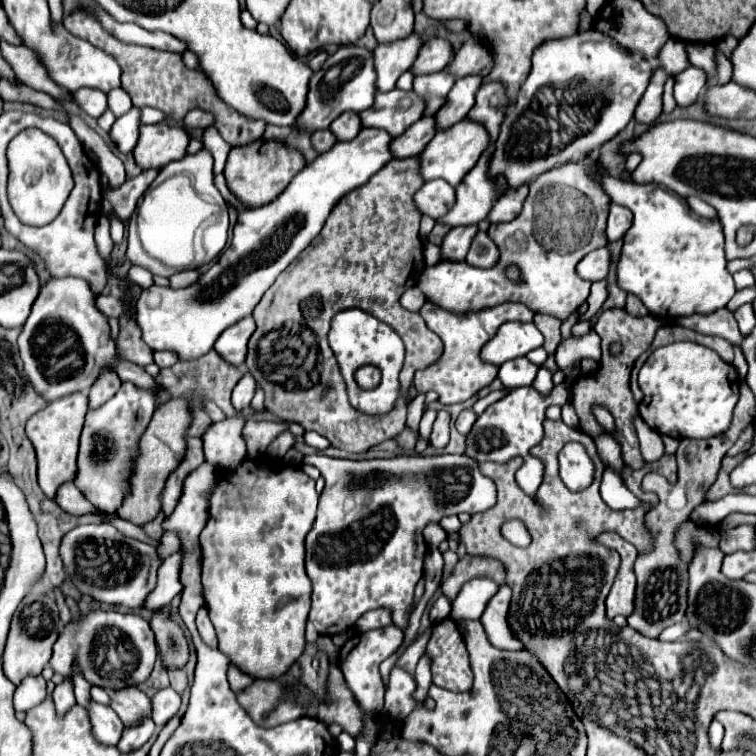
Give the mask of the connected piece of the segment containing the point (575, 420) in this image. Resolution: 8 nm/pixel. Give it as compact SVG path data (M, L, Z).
M571 403L565 404L561 409L562 420L570 427L579 426L579 418Z

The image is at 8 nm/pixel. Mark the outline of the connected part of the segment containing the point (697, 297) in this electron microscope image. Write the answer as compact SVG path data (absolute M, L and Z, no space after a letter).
M598 170L598 182L602 190L608 194L612 204L620 204L630 208L633 221L630 229L624 235L622 252L616 264L616 282L620 290L626 294L634 294L642 300L648 312L660 320L664 318L680 318L692 314L712 314L724 308L732 296L736 294L736 286L732 276L726 270L724 256L724 234L722 224L718 220L706 220L694 213L682 196L660 186L660 184L636 184L614 178L610 172Z

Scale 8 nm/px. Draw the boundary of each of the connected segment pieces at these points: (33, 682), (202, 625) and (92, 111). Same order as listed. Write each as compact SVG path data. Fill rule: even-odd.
M26 676L14 692L14 708L26 712L46 698L46 680L42 676Z
M202 608L202 610L198 612L198 616L196 616L196 626L198 626L198 632L200 632L202 640L206 640L206 644L208 644L210 648L216 648L216 646L218 646L218 638L216 638L216 630L214 630L210 618L208 618L206 608Z
M80 88L80 90L72 92L72 96L74 96L74 102L92 118L98 118L108 108L104 92L90 90L90 88Z

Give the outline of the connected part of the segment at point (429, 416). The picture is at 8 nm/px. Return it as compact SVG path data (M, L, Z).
M427 409L423 413L418 428L418 433L422 438L429 439L436 416L437 412L431 409Z

